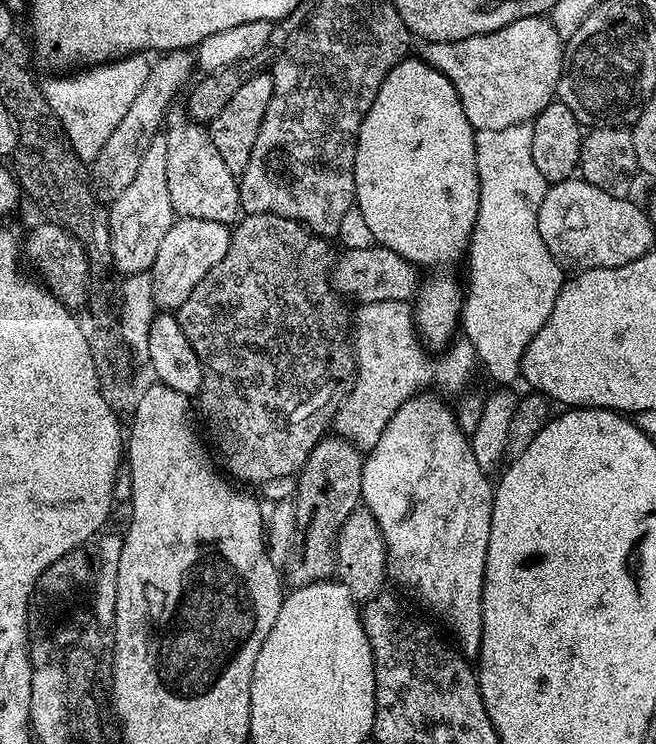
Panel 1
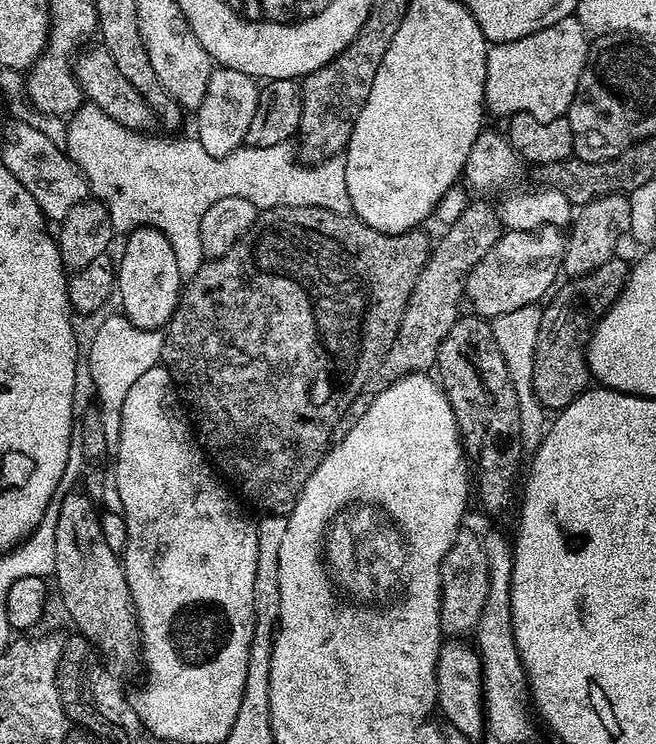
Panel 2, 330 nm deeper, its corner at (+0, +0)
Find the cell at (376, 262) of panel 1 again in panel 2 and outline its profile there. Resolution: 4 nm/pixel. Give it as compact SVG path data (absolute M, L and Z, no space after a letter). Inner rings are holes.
M549 224L534 232L505 231L500 240L494 242L486 258L464 277L464 294L467 303L472 303L471 311L478 316L493 318L522 306L540 304L553 291L556 275L561 275L565 247L565 233Z

